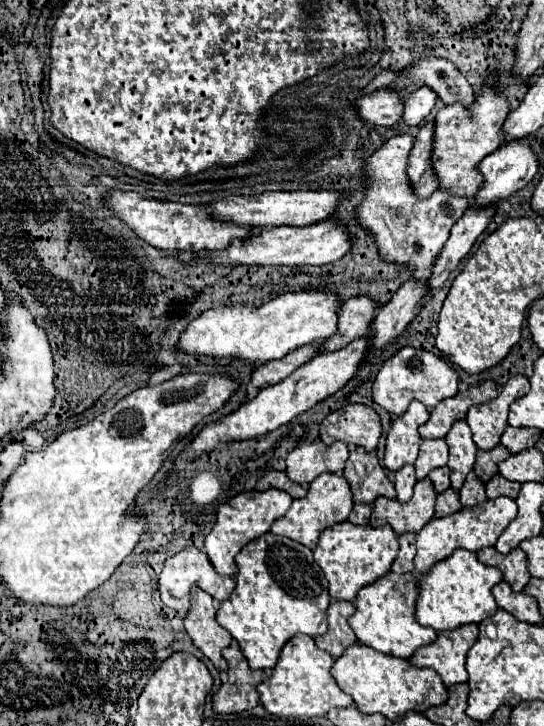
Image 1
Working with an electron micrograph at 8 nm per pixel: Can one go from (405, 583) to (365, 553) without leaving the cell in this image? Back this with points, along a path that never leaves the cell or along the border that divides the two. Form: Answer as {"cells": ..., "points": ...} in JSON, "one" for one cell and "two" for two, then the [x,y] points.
{"cells":"two","points":[[354,601],[363,586],[372,584],[378,577],[384,576],[390,571]]}

